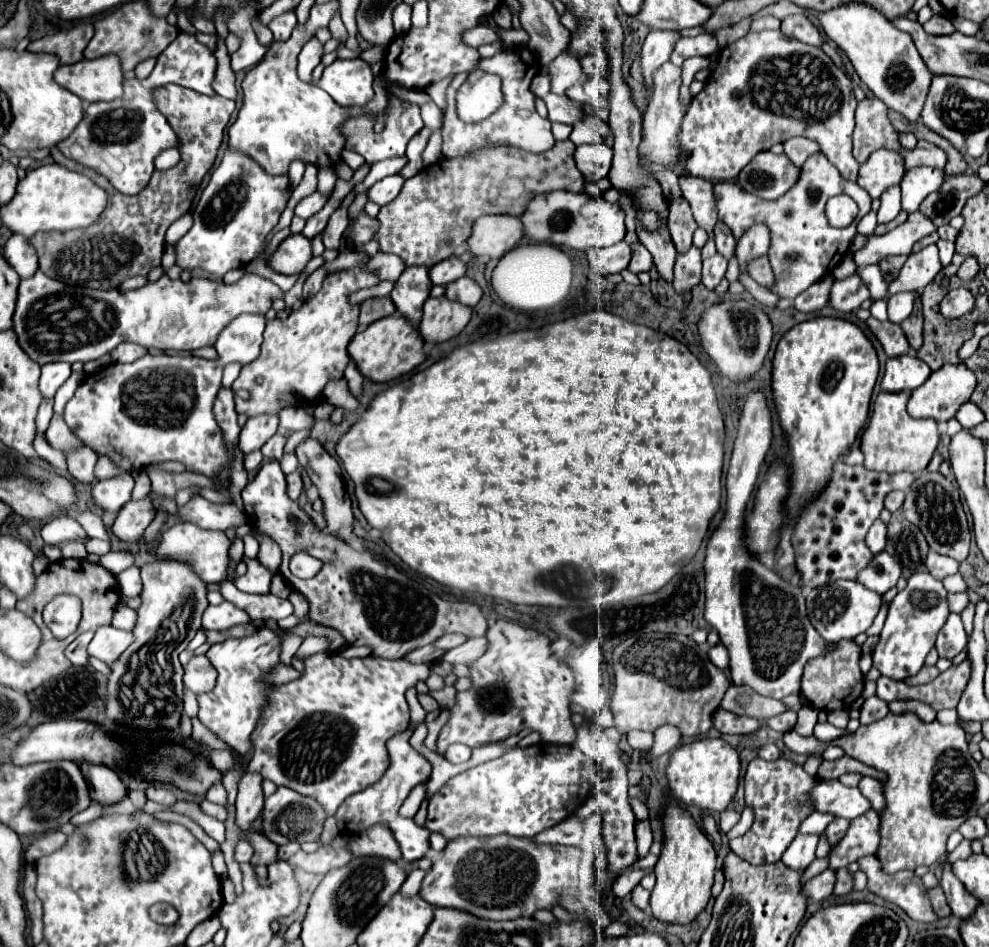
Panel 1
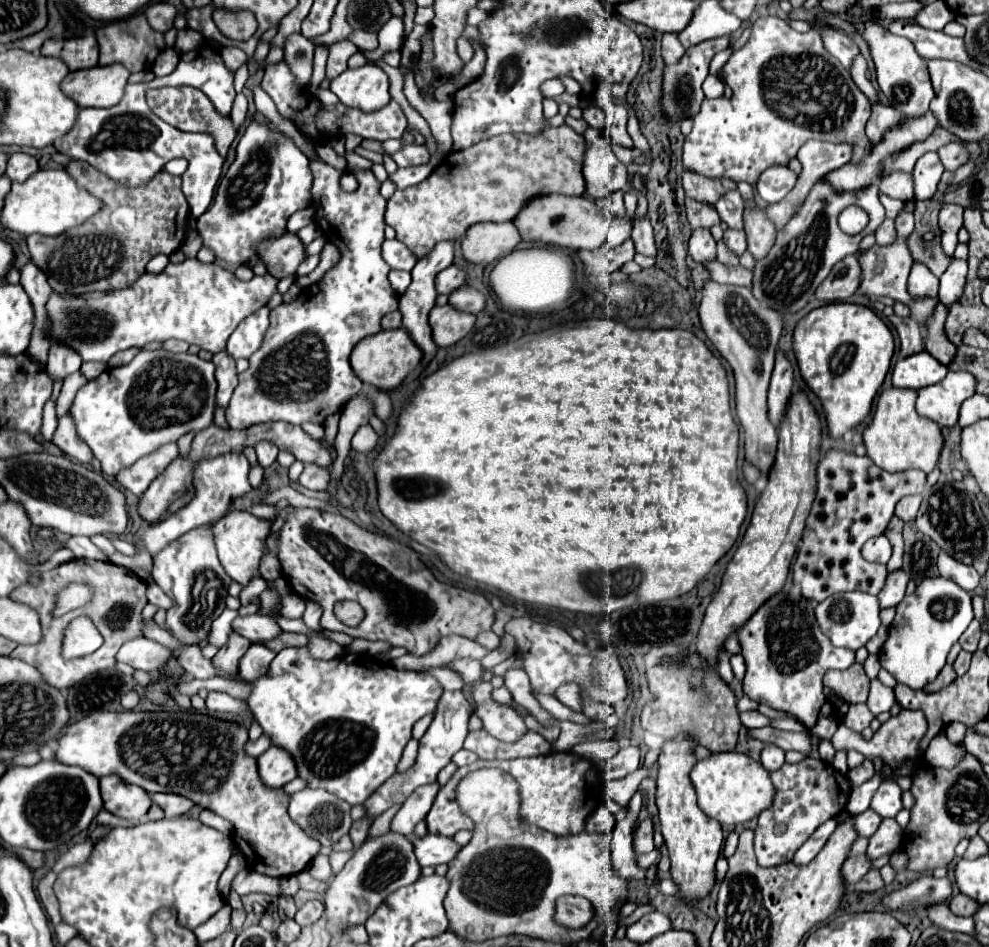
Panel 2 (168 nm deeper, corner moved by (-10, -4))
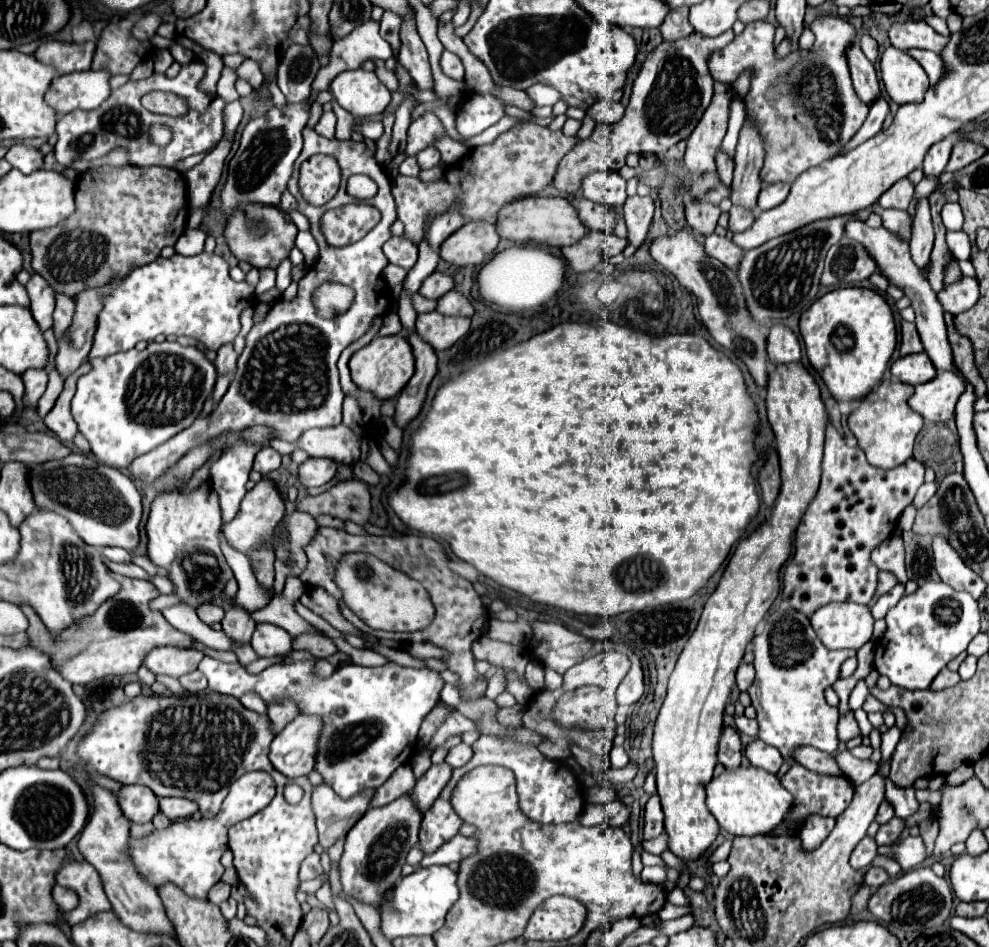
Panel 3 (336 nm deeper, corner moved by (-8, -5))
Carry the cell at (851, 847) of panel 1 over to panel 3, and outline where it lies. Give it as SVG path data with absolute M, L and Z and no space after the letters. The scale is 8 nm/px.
M892 818L884 826L880 826L880 830L878 830L878 834L876 834L874 840L876 840L878 846L890 846L890 844L894 844L894 840L900 836L902 830L904 830L904 820Z

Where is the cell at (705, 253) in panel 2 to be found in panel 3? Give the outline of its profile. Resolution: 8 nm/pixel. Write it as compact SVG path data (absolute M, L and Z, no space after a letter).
M680 188L678 194L684 198L684 204L686 204L686 222L688 222L688 226L694 232L702 234L702 236L714 234L716 222L718 222L718 216L720 216L720 208L716 208L712 204L700 204L700 202L690 200L690 196L684 188Z

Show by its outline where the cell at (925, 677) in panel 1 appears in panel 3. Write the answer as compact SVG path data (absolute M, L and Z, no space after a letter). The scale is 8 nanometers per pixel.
M944 668L944 672L940 672L940 676L936 676L936 680L930 684L930 688L932 690L946 690L958 682L960 682L958 672L950 672L948 668Z

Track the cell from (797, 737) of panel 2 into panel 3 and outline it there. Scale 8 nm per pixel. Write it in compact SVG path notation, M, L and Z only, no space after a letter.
M796 746L792 752L792 758L802 764L808 770L820 772L820 774L836 774L840 776L842 770L838 768L838 764L834 762L834 758L828 752L810 748L810 746Z

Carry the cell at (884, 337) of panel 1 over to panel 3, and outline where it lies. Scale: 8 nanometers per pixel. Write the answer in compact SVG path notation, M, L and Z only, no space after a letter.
M902 320L900 322L900 334L902 334L902 342L900 342L900 354L902 356L908 356L908 354L916 354L922 348L922 342L920 342L920 336L916 332L916 326L912 322L906 322Z

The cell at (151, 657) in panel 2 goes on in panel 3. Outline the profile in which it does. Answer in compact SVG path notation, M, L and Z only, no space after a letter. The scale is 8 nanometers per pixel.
M158 646L144 656L144 666L154 674L166 674L172 678L184 676L196 670L196 664L204 658L204 652L194 648L176 648L176 646Z

